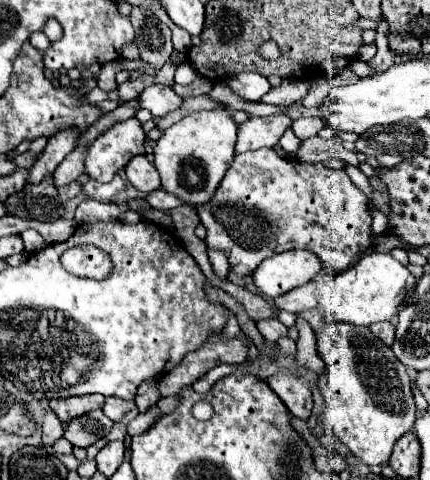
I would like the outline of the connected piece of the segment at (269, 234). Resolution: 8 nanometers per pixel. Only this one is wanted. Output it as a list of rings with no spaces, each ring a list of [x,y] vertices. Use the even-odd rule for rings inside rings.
[[[273,148],[237,154],[213,198],[197,208],[207,228],[207,248],[227,256],[231,272],[251,276],[269,256],[287,250],[309,250],[321,262],[343,272],[371,244],[369,198],[349,180],[345,170],[303,164],[279,156]]]

